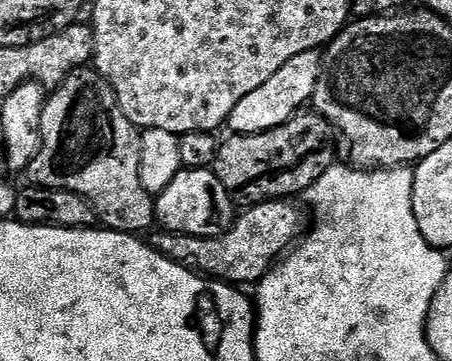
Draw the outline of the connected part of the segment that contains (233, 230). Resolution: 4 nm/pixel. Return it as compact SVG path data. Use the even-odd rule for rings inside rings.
M279 198L264 200L239 211L233 226L219 236L193 236L158 230L154 237L149 237L148 243L172 262L182 264L189 272L196 272L199 276L212 280L221 280L224 284L254 286L295 247L303 231L301 228L301 210L289 199Z

